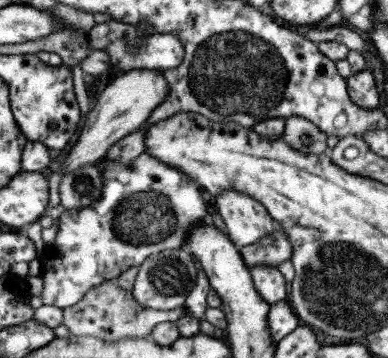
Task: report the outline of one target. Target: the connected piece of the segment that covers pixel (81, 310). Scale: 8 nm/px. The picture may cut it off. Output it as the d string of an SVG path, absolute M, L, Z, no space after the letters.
M111 280L102 281L90 289L76 304L62 309L62 322L72 336L92 336L112 342L121 338L144 338L159 322L175 322L186 314L185 308L154 310L132 299L132 290L120 289Z

